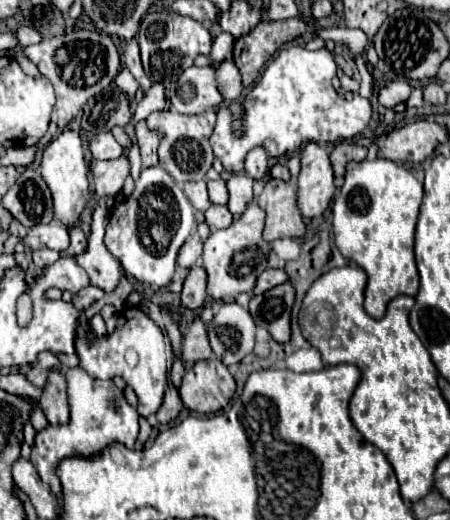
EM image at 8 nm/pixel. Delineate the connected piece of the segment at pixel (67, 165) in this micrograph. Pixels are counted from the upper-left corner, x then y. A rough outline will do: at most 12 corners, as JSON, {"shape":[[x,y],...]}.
{"shape":[[78,132],[44,150],[40,172],[54,220],[76,228],[90,198]]}

